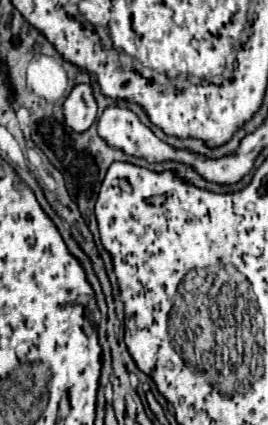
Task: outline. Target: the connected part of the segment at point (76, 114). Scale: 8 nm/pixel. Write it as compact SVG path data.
M88 83L74 85L68 99L64 101L64 117L68 125L78 133L86 131L96 119L96 111L98 111L98 105L96 105L92 87Z

